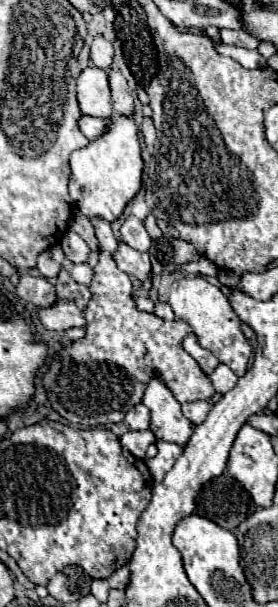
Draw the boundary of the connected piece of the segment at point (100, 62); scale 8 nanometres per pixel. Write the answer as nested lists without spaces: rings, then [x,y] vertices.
[[[97,35],[91,43],[91,63],[99,69],[109,69],[111,61],[113,61],[113,45],[105,37]]]

